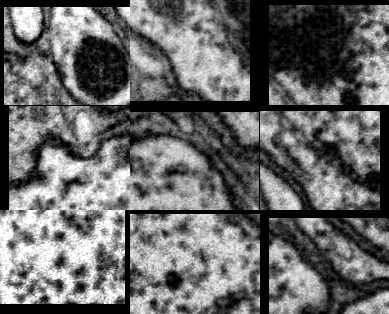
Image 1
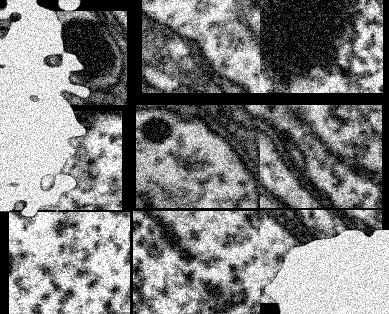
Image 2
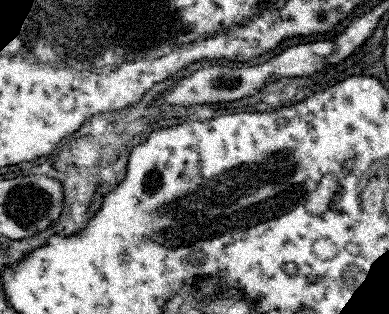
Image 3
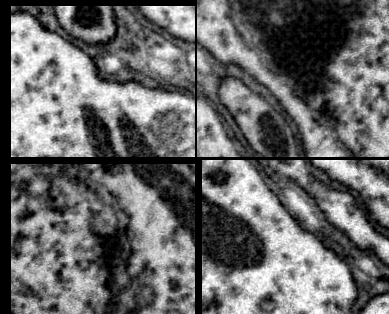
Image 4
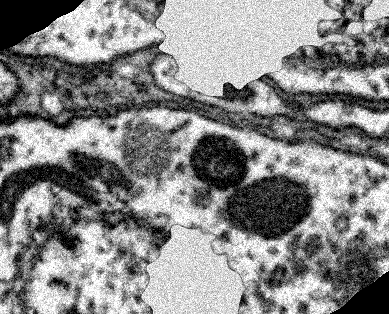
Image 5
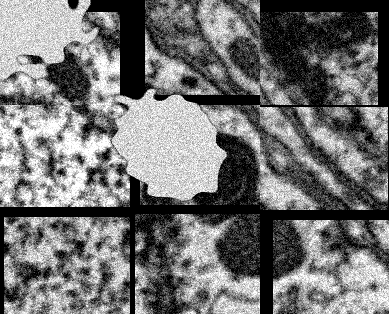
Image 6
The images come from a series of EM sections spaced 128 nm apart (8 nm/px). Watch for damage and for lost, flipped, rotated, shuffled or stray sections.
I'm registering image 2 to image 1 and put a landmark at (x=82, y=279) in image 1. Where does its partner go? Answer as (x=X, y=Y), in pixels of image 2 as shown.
(x=96, y=291)

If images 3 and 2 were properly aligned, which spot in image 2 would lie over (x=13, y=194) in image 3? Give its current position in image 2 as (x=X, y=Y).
(x=83, y=18)

